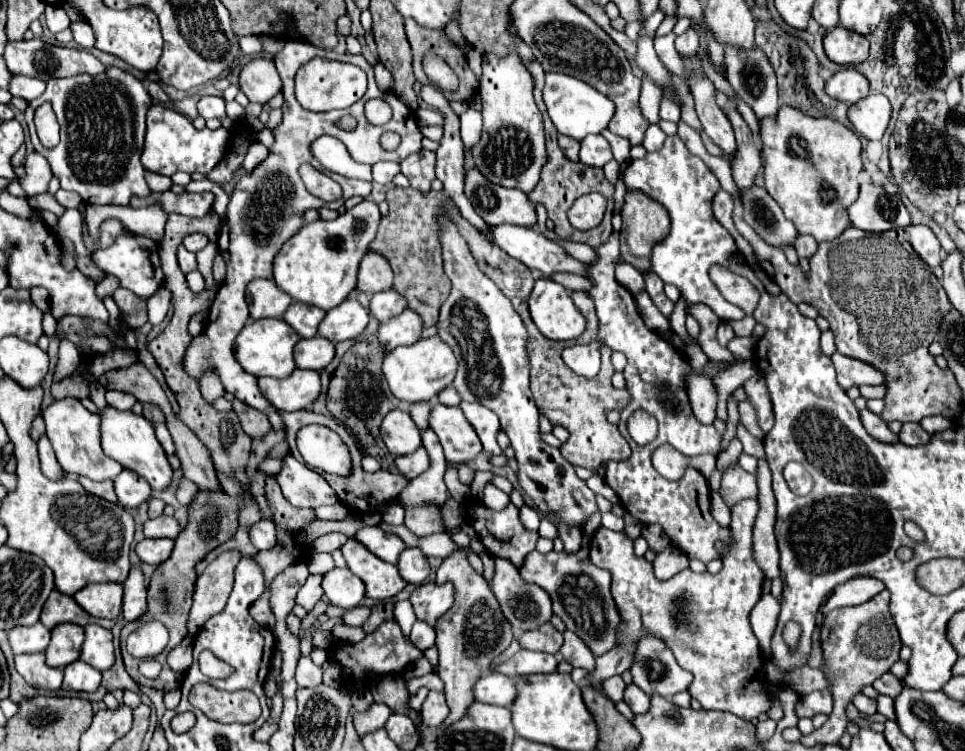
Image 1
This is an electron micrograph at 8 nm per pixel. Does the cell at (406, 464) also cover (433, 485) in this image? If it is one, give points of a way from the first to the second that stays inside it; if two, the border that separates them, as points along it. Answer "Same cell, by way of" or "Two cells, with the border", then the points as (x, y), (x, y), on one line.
Two cells, with the border (410, 480), (415, 479), (415, 477), (418, 477), (419, 475), (422, 475), (430, 467), (430, 457), (428, 451), (422, 446)

